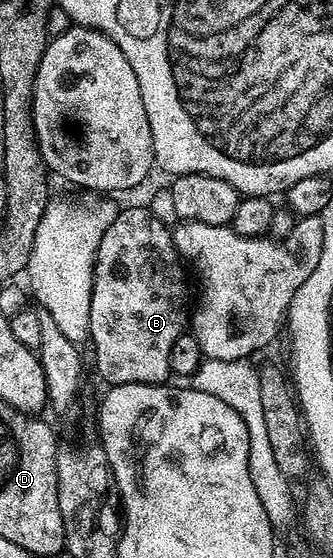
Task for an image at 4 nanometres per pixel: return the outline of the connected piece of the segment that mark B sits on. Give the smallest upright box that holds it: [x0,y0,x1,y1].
[89,208,191,386]

